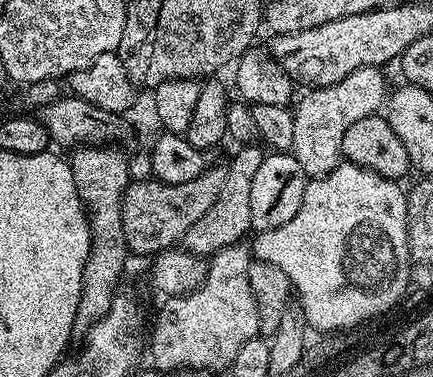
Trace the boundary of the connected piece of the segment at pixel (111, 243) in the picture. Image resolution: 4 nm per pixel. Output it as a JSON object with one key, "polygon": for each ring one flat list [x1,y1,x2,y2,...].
{"polygon":[[83,144,71,154,74,155,69,155,68,161,72,180,76,180,76,192,90,221,90,255,84,264,82,295,74,321,75,335,85,336,108,312,119,289,118,277,126,270,128,251,122,223,122,193,130,187,132,175,125,156,113,145]]}

